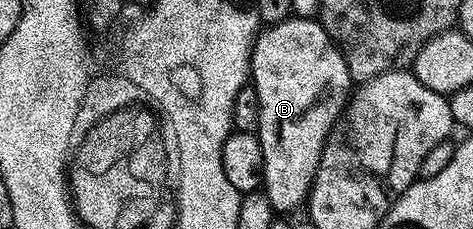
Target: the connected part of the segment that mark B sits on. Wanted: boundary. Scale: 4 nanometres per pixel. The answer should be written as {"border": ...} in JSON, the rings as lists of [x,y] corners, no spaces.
{"border":[[[287,18],[273,26],[264,26],[252,43],[250,84],[256,89],[260,105],[258,137],[264,161],[262,192],[277,212],[292,210],[307,199],[320,163],[320,153],[328,133],[332,131],[344,107],[350,101],[354,83],[346,68],[346,60],[332,38],[316,18]]]}

